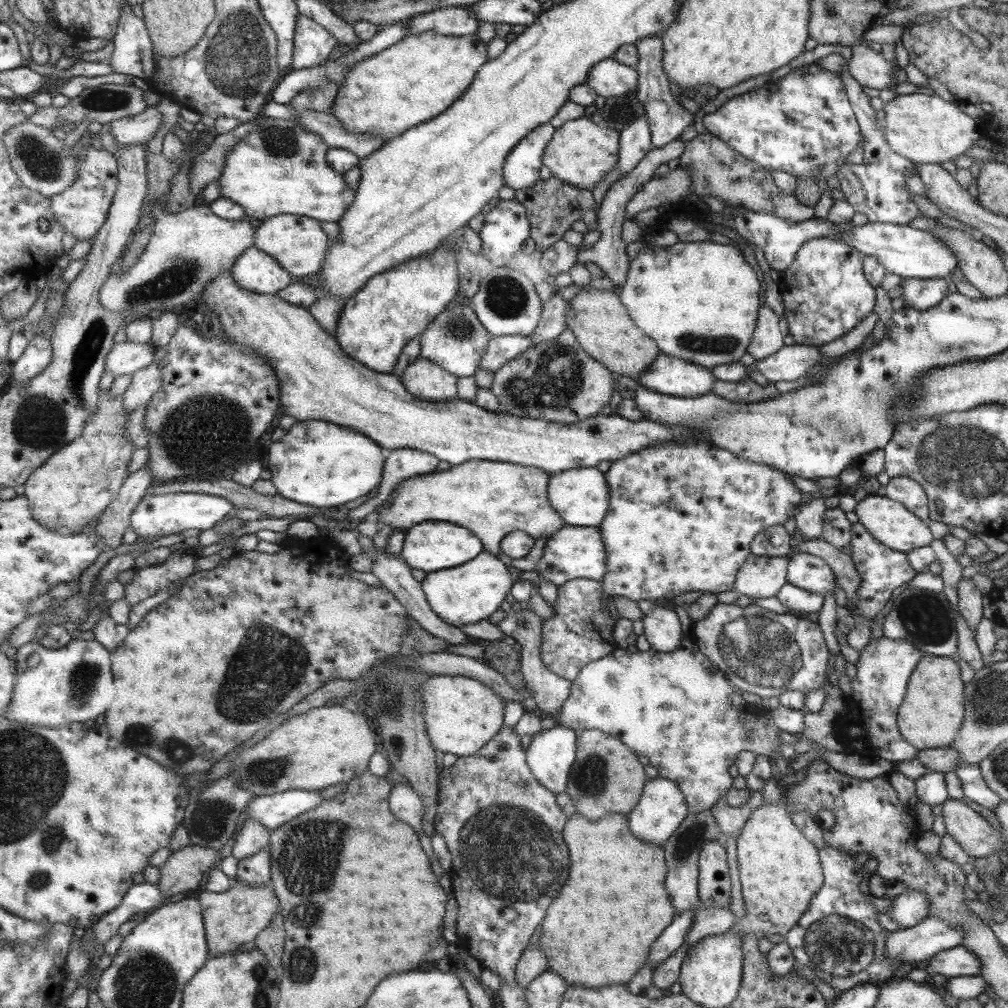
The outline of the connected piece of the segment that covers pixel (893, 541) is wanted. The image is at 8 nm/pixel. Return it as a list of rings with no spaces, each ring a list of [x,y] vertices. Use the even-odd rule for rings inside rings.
[[[879,494],[865,495],[856,502],[852,510],[857,515],[857,522],[879,541],[879,544],[887,545],[887,548],[894,549],[896,552],[911,552],[915,548],[927,546],[932,542],[929,528],[923,520],[914,515],[899,501],[891,500]]]

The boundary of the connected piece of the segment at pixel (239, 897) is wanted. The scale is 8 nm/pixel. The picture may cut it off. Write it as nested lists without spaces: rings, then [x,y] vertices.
[[[237,879],[233,882],[231,890],[223,893],[206,890],[200,894],[199,899],[204,908],[206,937],[211,957],[237,952],[239,944],[254,942],[259,934],[266,930],[281,907],[271,882],[262,886],[250,886]]]

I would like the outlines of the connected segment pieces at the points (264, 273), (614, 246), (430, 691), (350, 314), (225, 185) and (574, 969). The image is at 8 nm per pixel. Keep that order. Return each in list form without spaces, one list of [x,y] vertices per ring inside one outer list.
[[[253,245],[232,268],[234,279],[241,288],[263,294],[277,294],[290,286],[292,276],[275,257]]]
[[[676,139],[665,146],[655,147],[649,153],[645,154],[636,166],[631,171],[625,173],[621,178],[611,183],[609,189],[605,193],[599,210],[595,214],[597,218],[597,231],[600,232],[600,237],[597,241],[587,247],[580,248],[576,252],[576,264],[584,265],[586,262],[593,262],[603,271],[606,277],[611,281],[612,290],[618,294],[621,286],[626,279],[628,271],[629,257],[625,254],[626,244],[621,241],[620,230],[623,223],[624,208],[631,197],[639,190],[649,179],[653,178],[653,171],[657,166],[667,163],[668,159],[678,158],[684,150],[684,142]]]
[[[429,675],[423,682],[422,716],[431,745],[444,754],[475,754],[503,727],[504,702],[477,680],[464,676]]]
[[[443,242],[428,254],[427,258],[407,260],[389,271],[371,276],[361,291],[357,291],[346,300],[333,334],[343,353],[359,361],[359,364],[366,365],[368,369],[374,369],[375,372],[387,374],[393,372],[406,344],[414,336],[421,335],[438,312],[445,310],[448,304],[453,302],[459,288],[456,254]]]
[[[261,118],[224,158],[223,174],[218,178],[220,196],[243,206],[247,217],[259,223],[280,215],[305,216],[317,222],[337,222],[349,210],[354,192],[344,183],[342,174],[327,164],[327,150],[321,136],[312,135],[307,128],[300,128],[291,120]]]
[[[617,812],[606,814],[599,822],[587,822],[583,816],[573,814],[571,820],[567,820],[567,828],[563,828],[563,840],[567,840],[571,852],[571,880],[563,884],[559,900],[547,908],[538,948],[546,958],[546,970],[558,973],[568,986],[599,989],[628,983],[649,958],[649,944],[674,918],[673,903],[663,890],[667,872],[664,850],[653,844],[641,844],[633,838],[627,830],[627,820],[626,815]]]

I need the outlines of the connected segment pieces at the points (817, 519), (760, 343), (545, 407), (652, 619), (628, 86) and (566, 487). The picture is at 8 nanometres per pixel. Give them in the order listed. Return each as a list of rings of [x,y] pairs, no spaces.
[[[811,495],[805,504],[797,507],[794,515],[796,524],[796,536],[804,539],[819,537],[822,531],[822,518],[825,505],[823,505],[823,495]]]
[[[769,307],[758,310],[758,326],[754,328],[754,336],[747,348],[747,354],[756,361],[772,356],[782,348],[782,335],[777,322],[777,315]]]
[[[566,328],[557,338],[535,344],[505,363],[494,372],[491,394],[517,417],[573,424],[595,416],[613,394],[613,374],[606,365],[575,346],[575,339]]]
[[[655,605],[651,611],[641,618],[643,637],[655,652],[671,652],[679,646],[681,630],[675,612]]]
[[[603,59],[595,63],[588,73],[586,86],[604,99],[623,96],[638,87],[638,74],[630,65],[619,61]]]
[[[597,467],[573,468],[550,475],[547,499],[562,517],[562,524],[574,527],[598,527],[609,506],[609,487]]]

